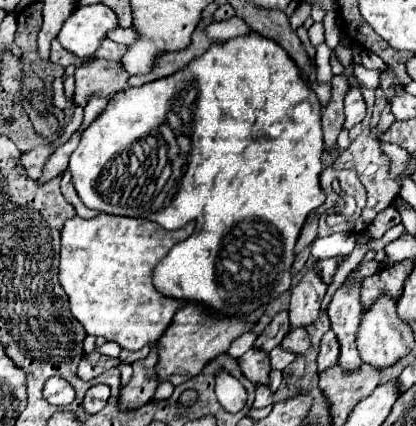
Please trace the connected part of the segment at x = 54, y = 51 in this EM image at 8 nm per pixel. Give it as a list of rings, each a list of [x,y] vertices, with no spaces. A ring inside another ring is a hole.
[[[52,40],[52,46],[50,46],[50,62],[54,62],[54,64],[60,64],[60,66],[70,66],[70,64],[74,64],[74,66],[80,66],[80,64],[84,64],[86,60],[78,60],[76,56],[70,56],[60,44],[58,44],[58,40]]]

